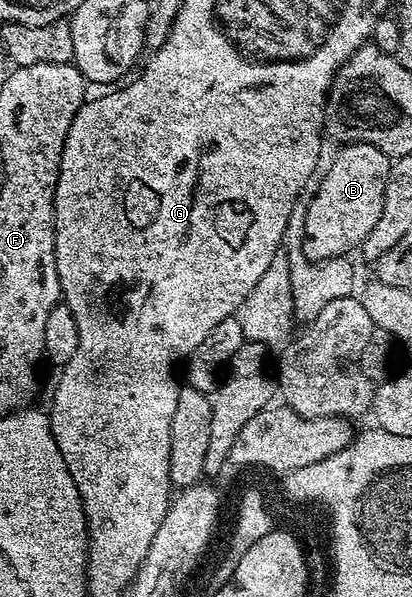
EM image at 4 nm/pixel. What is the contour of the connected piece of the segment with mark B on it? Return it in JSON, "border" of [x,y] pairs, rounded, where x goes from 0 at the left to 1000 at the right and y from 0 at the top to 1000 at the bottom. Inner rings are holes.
{"border":[[[869,240],[840,243],[820,253],[820,263],[803,275],[801,286],[774,298],[767,325],[745,332],[740,353],[740,392],[733,394],[733,420],[743,434],[757,439],[806,436],[813,430],[847,429],[850,420],[871,419],[874,409],[898,394],[908,374],[927,360],[927,333],[937,333],[937,300],[951,285],[951,270],[917,246]]]}

